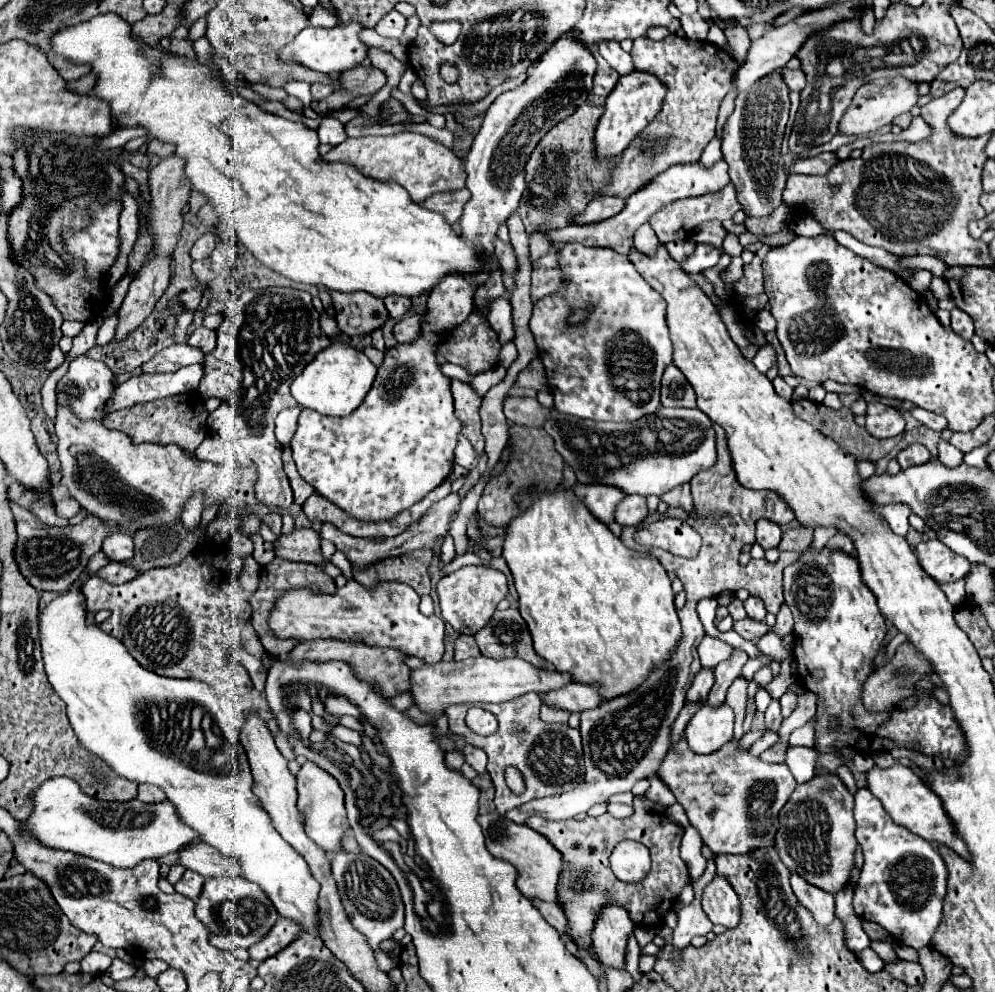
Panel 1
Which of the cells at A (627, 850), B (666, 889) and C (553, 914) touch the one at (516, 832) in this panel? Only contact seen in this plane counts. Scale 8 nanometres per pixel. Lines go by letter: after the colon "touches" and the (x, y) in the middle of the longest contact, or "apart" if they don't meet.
A: apart
B: touches (558, 850)
C: touches (547, 901)

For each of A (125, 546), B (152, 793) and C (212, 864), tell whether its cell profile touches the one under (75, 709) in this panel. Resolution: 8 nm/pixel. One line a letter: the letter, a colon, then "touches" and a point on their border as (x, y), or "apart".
A: apart
B: touches (156, 786)
C: touches (222, 855)

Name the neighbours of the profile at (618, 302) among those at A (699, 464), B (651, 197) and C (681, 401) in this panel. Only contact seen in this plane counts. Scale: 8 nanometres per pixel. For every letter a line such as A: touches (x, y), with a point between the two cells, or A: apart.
A: touches (606, 421)
B: touches (595, 246)
C: touches (660, 384)

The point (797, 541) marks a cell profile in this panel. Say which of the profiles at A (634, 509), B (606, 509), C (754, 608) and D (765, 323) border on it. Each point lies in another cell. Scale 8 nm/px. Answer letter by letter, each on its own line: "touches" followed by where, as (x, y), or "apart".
A: apart
B: apart
C: apart
D: apart

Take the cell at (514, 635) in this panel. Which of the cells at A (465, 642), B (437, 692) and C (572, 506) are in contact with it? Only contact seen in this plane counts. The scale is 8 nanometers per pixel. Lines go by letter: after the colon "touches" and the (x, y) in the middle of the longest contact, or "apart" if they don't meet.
A: touches (476, 644)
B: touches (513, 656)
C: touches (530, 634)

